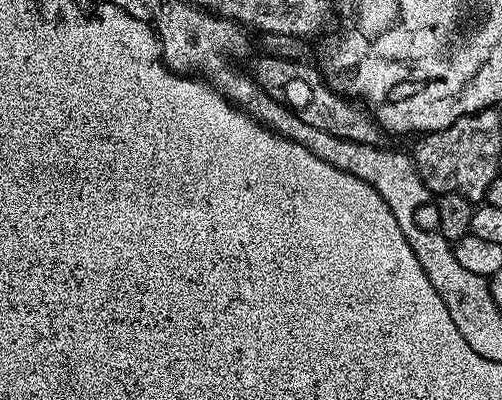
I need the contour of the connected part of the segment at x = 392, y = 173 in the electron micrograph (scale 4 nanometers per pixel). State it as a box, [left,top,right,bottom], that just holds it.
[337,144,446,282]

